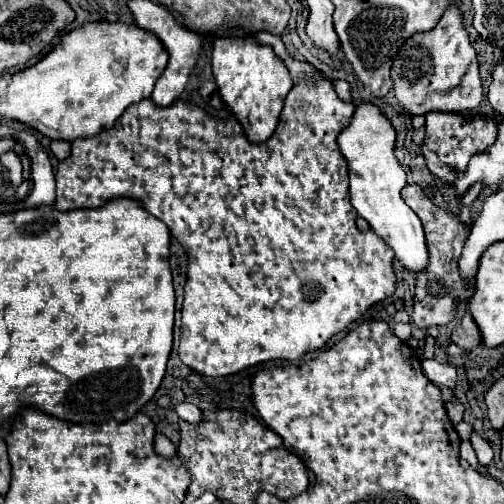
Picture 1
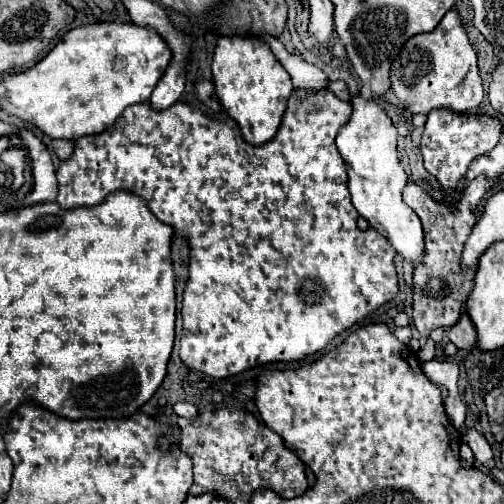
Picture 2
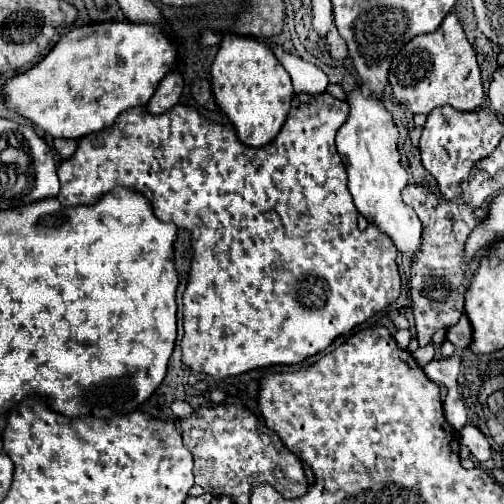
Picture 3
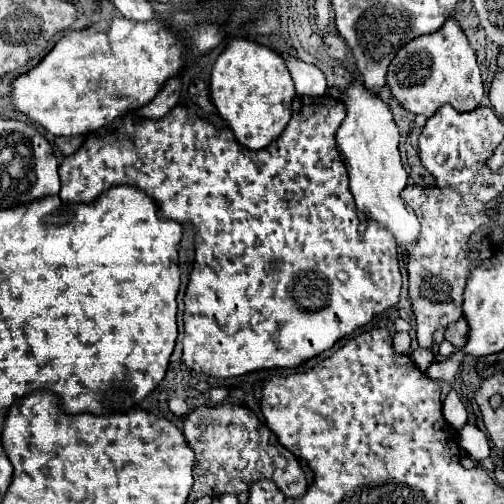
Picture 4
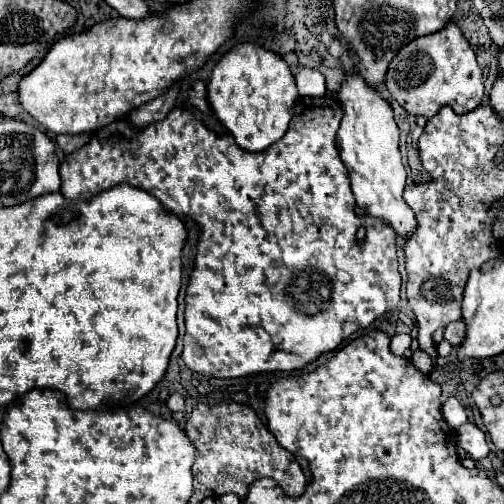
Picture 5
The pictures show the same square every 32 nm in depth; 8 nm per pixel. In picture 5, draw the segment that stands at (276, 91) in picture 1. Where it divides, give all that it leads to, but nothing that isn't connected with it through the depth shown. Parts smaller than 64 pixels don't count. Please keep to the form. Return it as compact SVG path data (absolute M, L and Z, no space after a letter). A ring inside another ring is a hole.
M252 42L234 44L234 48L218 60L208 82L208 102L218 120L234 136L236 144L250 152L260 152L284 136L296 98L294 76L282 56Z

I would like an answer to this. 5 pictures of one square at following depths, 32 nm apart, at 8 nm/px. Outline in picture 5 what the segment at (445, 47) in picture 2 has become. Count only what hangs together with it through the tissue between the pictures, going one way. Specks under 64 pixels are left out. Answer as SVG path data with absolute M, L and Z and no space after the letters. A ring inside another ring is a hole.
M450 20L436 34L420 36L400 48L400 52L390 62L386 86L392 98L408 114L426 118L432 118L446 104L452 106L452 110L458 114L472 112L480 106L484 96L482 70L476 62L476 54L454 20Z

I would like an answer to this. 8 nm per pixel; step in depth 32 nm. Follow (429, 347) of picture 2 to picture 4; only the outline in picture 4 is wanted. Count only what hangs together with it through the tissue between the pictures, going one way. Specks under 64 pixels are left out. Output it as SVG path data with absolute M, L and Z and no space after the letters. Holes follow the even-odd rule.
M418 348L412 352L411 358L414 360L416 366L425 372L428 366L434 361L434 353L431 348Z

